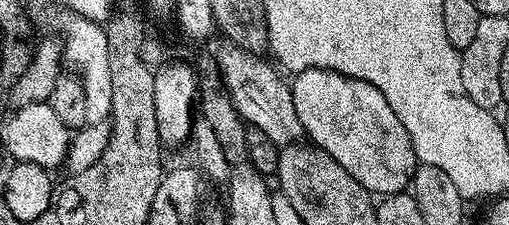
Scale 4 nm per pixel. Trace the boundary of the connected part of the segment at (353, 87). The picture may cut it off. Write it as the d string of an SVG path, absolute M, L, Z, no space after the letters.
M307 69L292 76L291 86L295 113L299 113L299 121L303 125L308 142L335 157L335 161L339 161L339 165L343 165L343 169L347 169L347 173L351 173L351 177L355 177L355 181L363 185L363 189L367 189L374 196L384 197L400 195L410 186L419 166L417 154L403 121L395 117L395 109L387 105L387 97L383 97L383 93L375 89L375 85L359 81L355 77L340 75L337 71Z

